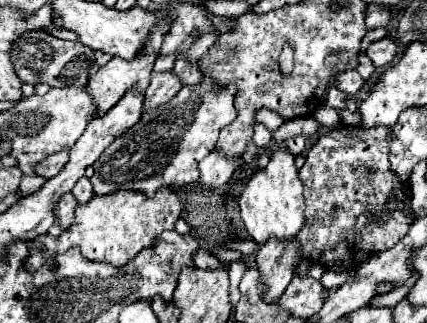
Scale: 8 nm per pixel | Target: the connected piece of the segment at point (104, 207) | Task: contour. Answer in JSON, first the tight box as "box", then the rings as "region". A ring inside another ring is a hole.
{"box":[24,188,182,272],"region":[[[170,188],[158,190],[152,198],[146,198],[140,192],[112,192],[106,196],[94,196],[86,204],[76,206],[76,218],[70,228],[66,228],[60,236],[44,234],[28,242],[28,258],[24,260],[24,268],[28,272],[38,270],[46,260],[66,252],[68,248],[78,246],[82,256],[94,262],[106,262],[112,266],[126,266],[142,248],[154,244],[156,236],[164,230],[174,230],[174,222],[180,218],[182,204],[178,196]]]}

